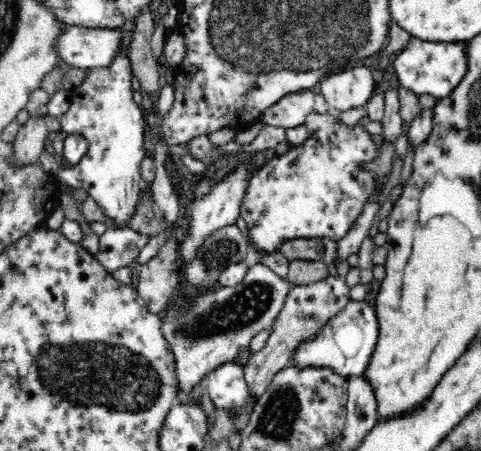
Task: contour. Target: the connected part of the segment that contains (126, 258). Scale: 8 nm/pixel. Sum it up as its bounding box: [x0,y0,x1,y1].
[93,227,150,276]

